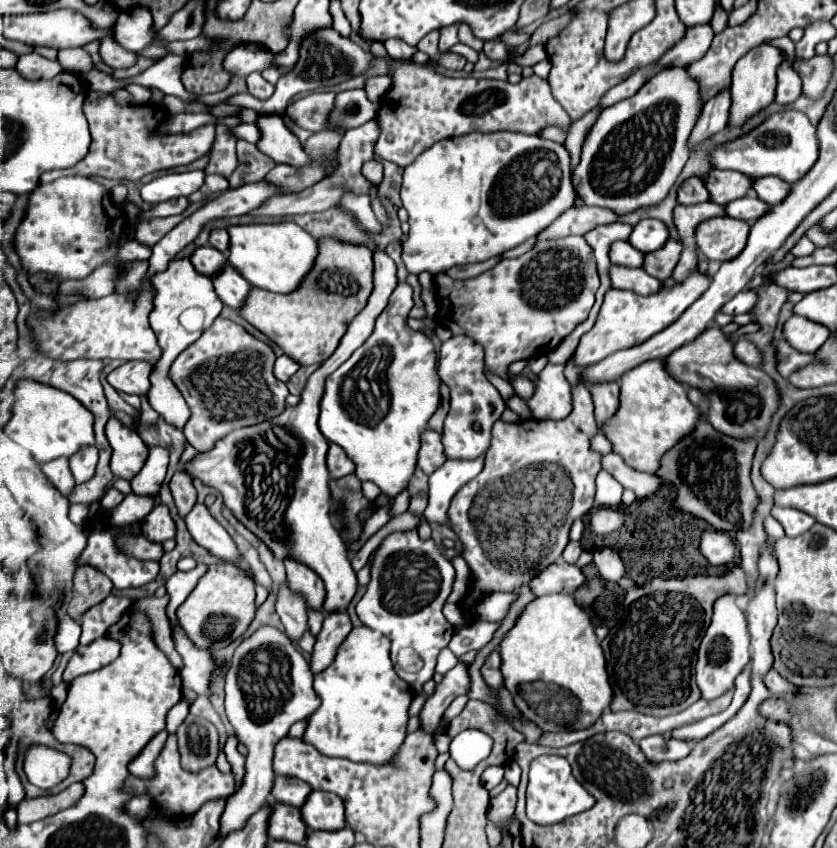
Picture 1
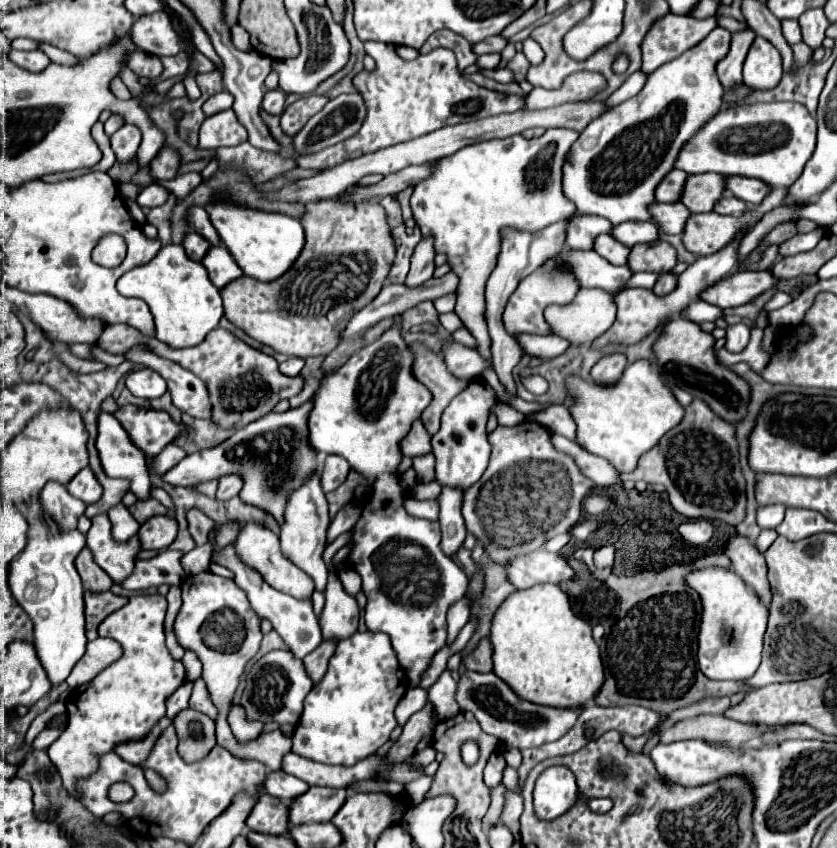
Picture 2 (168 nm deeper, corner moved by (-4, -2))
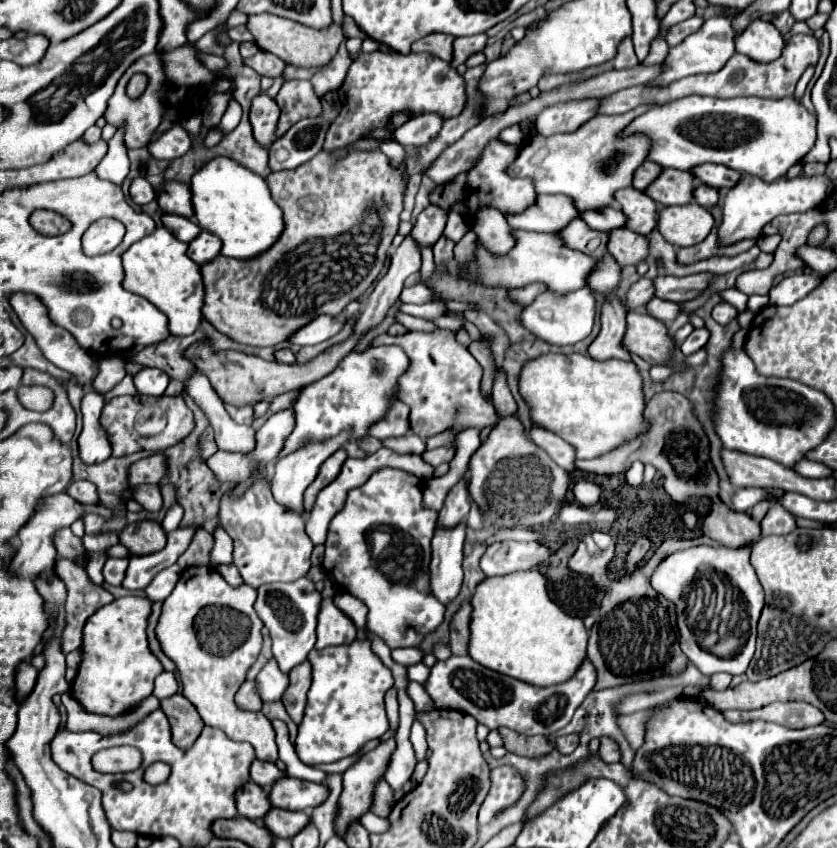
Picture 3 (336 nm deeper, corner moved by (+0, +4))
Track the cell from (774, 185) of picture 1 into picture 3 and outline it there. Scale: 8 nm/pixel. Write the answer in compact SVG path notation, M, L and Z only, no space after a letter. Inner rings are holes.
M700 164L700 166L694 166L690 172L694 174L696 180L700 180L702 184L714 186L716 190L732 188L742 176L740 172L736 172L732 168L726 168L722 164Z

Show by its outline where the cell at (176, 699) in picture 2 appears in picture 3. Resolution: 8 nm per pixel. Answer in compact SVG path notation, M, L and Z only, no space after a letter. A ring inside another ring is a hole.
M174 672L158 674L158 678L154 682L154 696L162 700L162 698L168 698L168 696L172 696L176 692L178 692L178 682L176 682Z

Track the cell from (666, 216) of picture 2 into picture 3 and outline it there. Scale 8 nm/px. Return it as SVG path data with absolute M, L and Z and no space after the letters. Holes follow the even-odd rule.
M632 186L622 188L614 194L614 202L626 216L626 228L644 236L656 228L654 222L658 204L654 204L652 198L648 198L644 192L632 190Z

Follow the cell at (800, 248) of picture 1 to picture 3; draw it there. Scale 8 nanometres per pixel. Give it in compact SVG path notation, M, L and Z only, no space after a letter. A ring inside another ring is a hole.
M764 236L760 238L760 242L756 242L756 246L762 250L762 252L774 252L780 244L780 236Z

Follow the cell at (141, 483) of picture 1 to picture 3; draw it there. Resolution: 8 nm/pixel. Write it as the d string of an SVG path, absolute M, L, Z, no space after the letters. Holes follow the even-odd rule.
M172 506L168 512L166 512L166 518L164 518L164 522L162 522L162 528L166 530L166 532L172 532L172 530L176 530L178 526L180 526L180 520L182 520L182 514L184 514L184 510L182 510L182 506Z

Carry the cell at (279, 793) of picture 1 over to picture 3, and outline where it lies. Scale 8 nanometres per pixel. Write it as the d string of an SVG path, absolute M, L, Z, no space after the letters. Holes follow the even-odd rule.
M254 760L250 764L250 780L262 788L270 788L270 784L276 782L276 778L280 778L280 776L284 776L284 772L280 772L276 768L276 764L272 764L272 762Z

